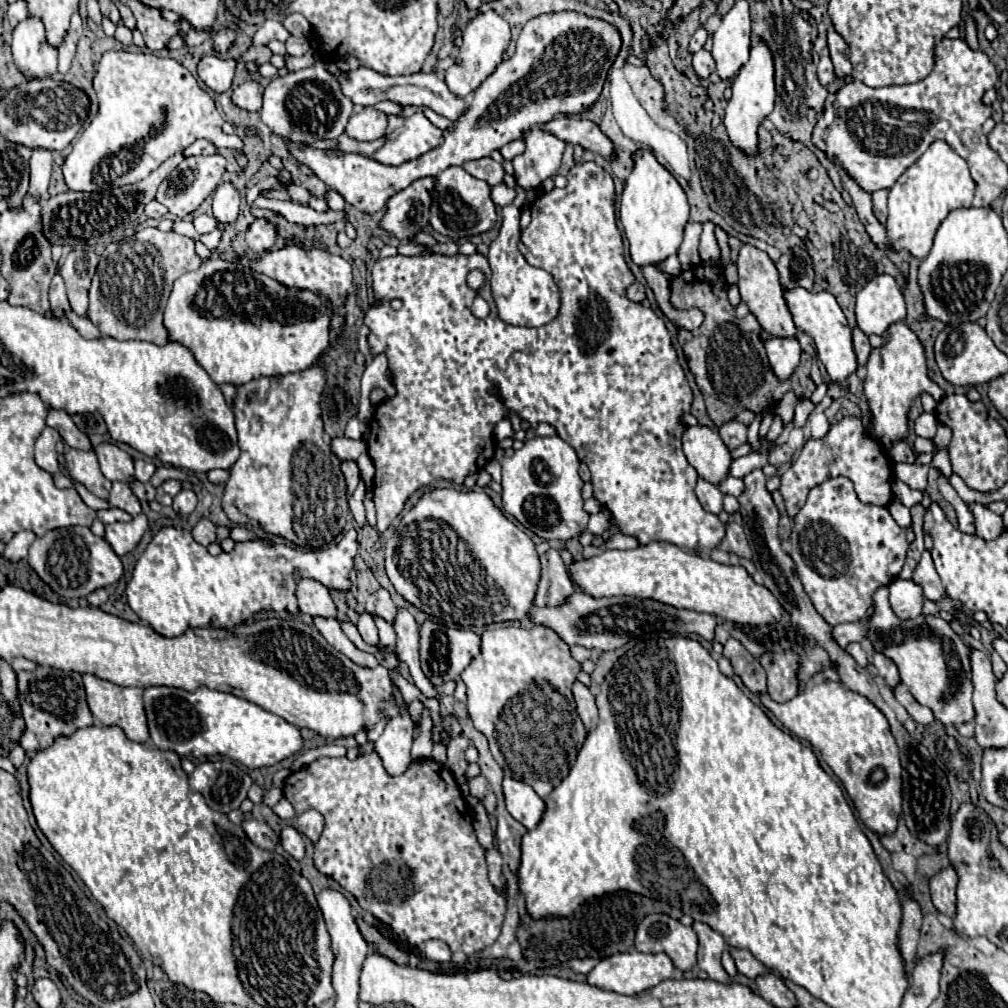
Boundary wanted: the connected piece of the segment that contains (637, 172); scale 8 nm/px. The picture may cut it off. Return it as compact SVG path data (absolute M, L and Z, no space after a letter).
M637 149L633 153L633 171L625 181L619 219L625 229L625 237L629 239L629 251L637 265L657 265L665 261L669 255L677 253L683 229L689 219L689 203L687 195L677 183L677 179L655 159L655 155L647 149Z

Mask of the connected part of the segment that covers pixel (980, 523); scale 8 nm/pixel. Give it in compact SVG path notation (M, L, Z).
M969 503L967 507L975 517L975 535L977 537L989 541L989 539L997 539L1003 533L1003 529L1005 529L1003 519L999 515L995 515L987 505Z

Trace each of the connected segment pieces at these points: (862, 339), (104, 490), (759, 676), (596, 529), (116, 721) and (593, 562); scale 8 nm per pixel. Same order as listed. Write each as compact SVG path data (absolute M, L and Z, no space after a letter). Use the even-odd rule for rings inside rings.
M857 327L853 329L853 347L857 353L859 365L865 365L869 353L871 353L871 343L869 343L869 337L865 333L861 333L861 329L857 329Z
M69 449L65 453L65 461L67 461L67 473L71 475L71 479L83 483L99 499L109 499L111 483L103 477L95 451Z
M729 637L729 641L723 645L723 655L731 661L735 673L741 677L747 689L753 693L767 693L767 675L765 669L759 665L759 659L755 659L737 639Z
M603 509L601 513L591 515L591 517L589 517L589 525L587 525L587 529L589 529L593 535L601 535L601 533L607 529L607 511Z
M91 673L83 675L83 685L85 685L89 709L91 709L93 717L97 719L97 723L121 727L125 731L125 735L131 741L137 741L137 743L145 743L149 739L147 719L145 719L145 709L143 709L143 689L139 689L139 687L121 687L121 685L111 683L111 681L99 679L97 675L91 675Z
M653 541L629 551L611 549L589 559L575 559L567 571L583 593L597 599L613 595L655 599L677 609L709 613L737 625L769 625L785 617L785 611L773 593L767 587L757 585L743 567L721 565L665 541Z

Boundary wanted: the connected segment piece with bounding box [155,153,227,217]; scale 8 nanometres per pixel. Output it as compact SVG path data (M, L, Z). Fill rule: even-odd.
M215 153L215 155L207 155L207 157L185 157L185 161L159 185L155 199L159 203L163 203L169 213L173 213L175 217L187 217L189 213L193 213L221 183L221 177L225 173L225 165L227 161Z

